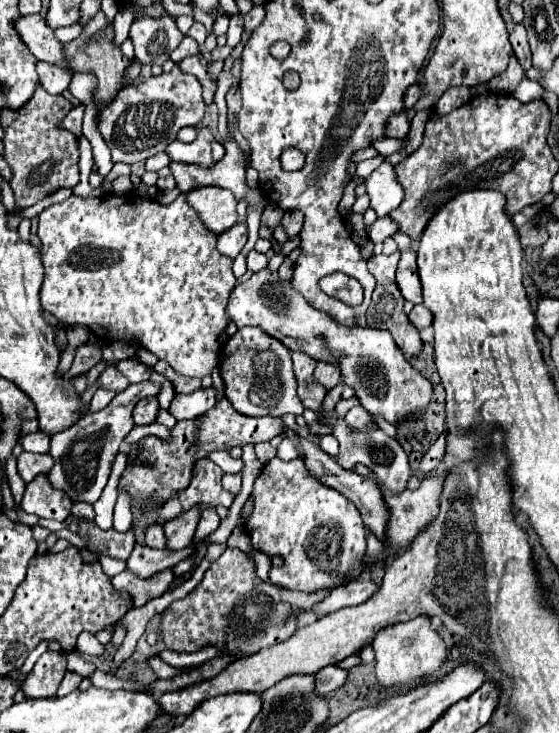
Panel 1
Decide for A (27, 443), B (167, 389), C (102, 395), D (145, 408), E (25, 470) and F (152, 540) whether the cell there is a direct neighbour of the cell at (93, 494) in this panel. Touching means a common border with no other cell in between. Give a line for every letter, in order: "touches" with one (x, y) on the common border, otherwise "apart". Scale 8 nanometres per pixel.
A: touches (49, 444)
B: touches (157, 383)
C: touches (103, 407)
D: touches (136, 404)
E: touches (53, 462)
F: apart

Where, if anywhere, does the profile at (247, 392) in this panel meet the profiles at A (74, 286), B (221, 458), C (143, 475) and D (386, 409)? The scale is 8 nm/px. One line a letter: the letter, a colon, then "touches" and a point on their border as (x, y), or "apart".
A: touches (218, 356)
B: apart
C: touches (247, 415)
D: touches (269, 334)

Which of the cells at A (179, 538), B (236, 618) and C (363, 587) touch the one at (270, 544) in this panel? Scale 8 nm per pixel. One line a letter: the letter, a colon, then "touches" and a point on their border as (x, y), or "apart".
A: apart
B: touches (275, 584)
C: touches (338, 584)

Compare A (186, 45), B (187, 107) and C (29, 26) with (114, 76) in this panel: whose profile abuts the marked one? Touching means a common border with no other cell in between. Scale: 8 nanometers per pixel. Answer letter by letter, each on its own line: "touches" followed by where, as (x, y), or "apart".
A: apart
B: touches (112, 100)
C: touches (66, 56)

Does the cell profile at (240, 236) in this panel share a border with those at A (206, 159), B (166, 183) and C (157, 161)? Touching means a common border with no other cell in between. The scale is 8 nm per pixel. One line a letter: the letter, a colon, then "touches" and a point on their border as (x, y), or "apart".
A: apart
B: apart
C: apart

